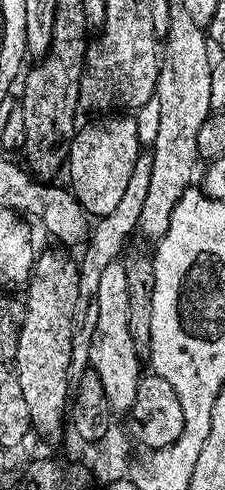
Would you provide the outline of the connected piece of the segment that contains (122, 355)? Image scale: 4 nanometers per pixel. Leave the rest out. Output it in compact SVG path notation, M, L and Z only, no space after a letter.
M120 260L110 262L102 270L94 297L98 322L92 335L92 347L88 349L90 368L97 372L105 391L106 402L113 413L127 414L132 408L134 394L142 375L142 359L135 353L127 320L126 270Z

